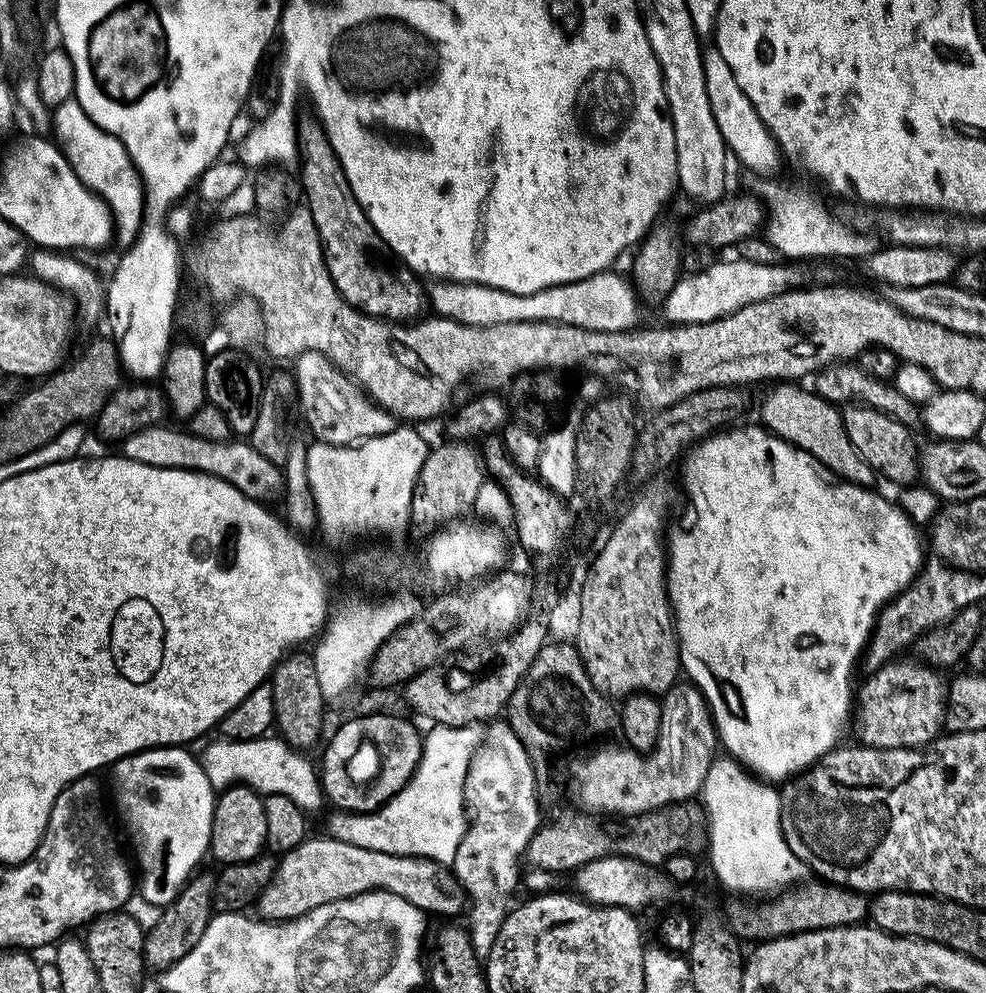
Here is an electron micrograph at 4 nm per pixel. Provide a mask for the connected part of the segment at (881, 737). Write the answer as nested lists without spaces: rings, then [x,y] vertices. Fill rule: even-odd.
[[[919,659],[891,662],[879,668],[876,672],[865,675],[864,685],[859,685],[854,696],[854,728],[856,736],[865,748],[923,748],[941,735],[946,724],[946,680],[931,664]]]

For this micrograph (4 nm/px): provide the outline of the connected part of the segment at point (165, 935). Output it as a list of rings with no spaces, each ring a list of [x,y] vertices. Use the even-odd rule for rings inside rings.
[[[200,870],[189,879],[180,892],[166,907],[159,909],[156,921],[144,933],[144,963],[149,969],[163,970],[174,962],[186,958],[194,946],[198,946],[198,938],[206,934],[206,926],[214,915],[212,899],[217,873]]]

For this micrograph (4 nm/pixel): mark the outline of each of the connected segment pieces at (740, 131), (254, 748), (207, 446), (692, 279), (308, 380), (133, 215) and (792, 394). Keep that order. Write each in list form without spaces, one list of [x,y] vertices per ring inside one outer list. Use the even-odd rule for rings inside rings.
[[[705,51],[704,69],[706,70],[706,94],[710,94],[710,110],[714,110],[714,122],[718,122],[718,130],[731,155],[736,156],[748,168],[757,168],[760,172],[768,172],[776,168],[782,161],[779,144],[772,131],[766,127],[758,110],[746,98],[741,77],[732,69],[732,64],[720,52]]]
[[[266,735],[258,739],[248,740],[226,740],[216,738],[213,744],[208,744],[204,748],[204,753],[199,753],[200,765],[204,768],[206,778],[210,782],[213,790],[223,790],[231,788],[236,783],[244,783],[256,789],[261,795],[272,795],[274,793],[286,794],[292,802],[297,803],[298,807],[306,814],[313,814],[326,804],[323,783],[319,773],[314,770],[313,764],[304,756],[301,751],[289,746],[281,737]]]
[[[167,423],[151,424],[146,430],[138,430],[122,442],[122,454],[126,459],[142,462],[146,466],[173,468],[187,472],[201,472],[218,478],[234,490],[238,490],[247,500],[257,500],[259,504],[271,505],[271,500],[279,501],[284,494],[284,470],[269,459],[264,458],[247,439],[233,438],[222,442],[210,442],[198,438],[191,430],[168,428]]]
[[[739,258],[717,259],[709,269],[698,274],[681,275],[676,285],[663,297],[665,321],[672,324],[705,324],[742,310],[742,306],[774,298],[797,283],[796,272],[788,262],[763,264]]]
[[[303,352],[295,357],[295,382],[308,431],[321,444],[351,446],[375,436],[390,434],[398,426],[397,417],[375,404],[367,392],[336,368],[321,352]]]
[[[74,98],[62,102],[62,106],[54,109],[50,124],[54,132],[56,128],[55,143],[68,160],[74,174],[78,174],[81,182],[95,196],[102,197],[112,211],[115,243],[120,243],[121,246],[134,243],[136,235],[140,233],[140,226],[144,223],[144,182],[122,142],[117,136],[111,136],[109,132],[99,128]]]
[[[776,382],[764,396],[760,404],[759,423],[776,436],[782,437],[796,448],[806,450],[822,466],[839,476],[841,480],[848,480],[852,484],[865,486],[875,485],[878,477],[872,467],[854,450],[854,442],[850,442],[850,434],[846,434],[843,411],[836,404],[824,400],[819,394],[807,388],[800,388],[796,382]]]

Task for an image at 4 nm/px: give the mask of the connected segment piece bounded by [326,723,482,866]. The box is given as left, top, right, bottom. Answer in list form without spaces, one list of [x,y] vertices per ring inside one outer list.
[[[479,723],[457,728],[437,724],[429,728],[423,737],[424,754],[408,785],[375,812],[333,811],[328,820],[327,835],[366,850],[382,850],[399,856],[424,856],[441,866],[451,865],[468,828],[463,783],[466,782],[471,756],[480,744],[482,728]]]

